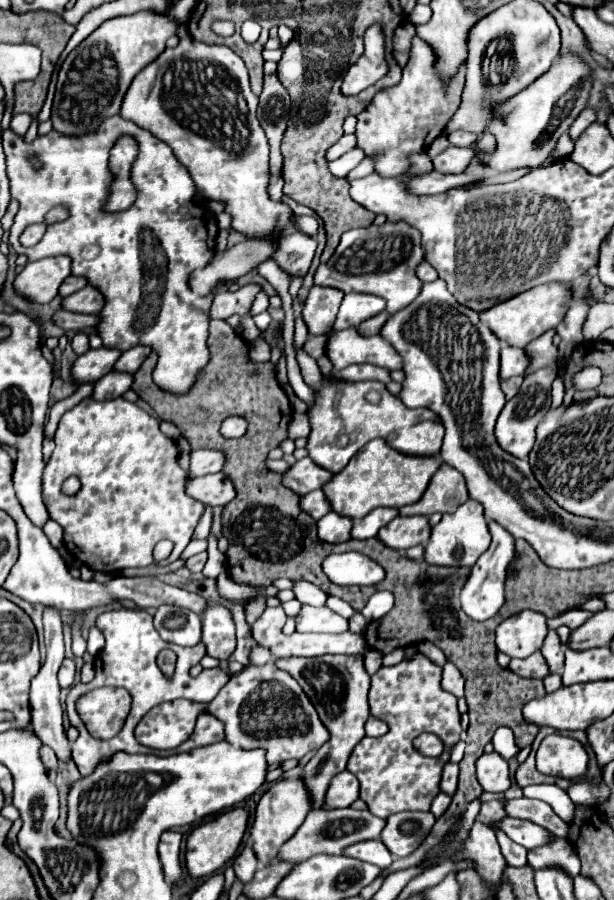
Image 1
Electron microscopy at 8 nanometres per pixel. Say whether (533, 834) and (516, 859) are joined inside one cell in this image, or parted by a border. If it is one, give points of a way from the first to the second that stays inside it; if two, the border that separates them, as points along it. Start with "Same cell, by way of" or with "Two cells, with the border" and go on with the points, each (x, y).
Two cells, with the border (495, 829), (501, 830), (509, 839), (529, 849)

